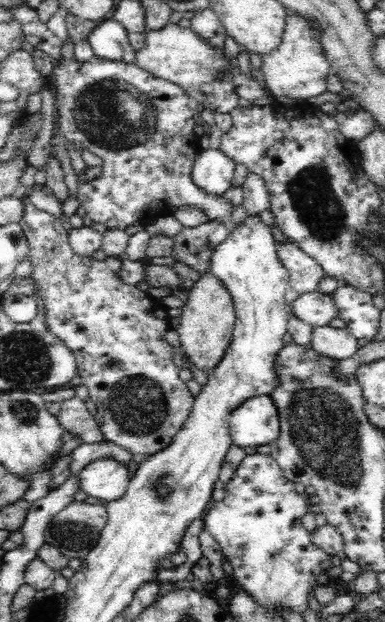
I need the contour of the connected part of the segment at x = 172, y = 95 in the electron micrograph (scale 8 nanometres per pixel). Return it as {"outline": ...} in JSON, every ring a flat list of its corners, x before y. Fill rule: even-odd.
{"outline":[[96,55,83,63,80,63,76,58,72,58,72,60,67,62,63,57,60,57,58,58,57,65,53,66,53,72,50,76,53,76,53,79,48,79,52,80,52,82,49,83,52,86,53,91,56,92,56,107,59,111,58,126,60,126,61,132,66,137,67,144,77,144,103,159,103,163,99,166,100,174,98,178,80,184,76,196,79,199,81,206,85,208,85,212,90,216,94,223,100,222,100,224,106,224,106,228,110,230,125,230,128,226,135,223,146,227,159,216,172,215,176,209,185,206,199,206,206,213,208,221,215,221,218,220,218,218,226,220,226,218,230,217,234,205,222,195,215,196,204,192,202,189,199,189,192,180,191,170,193,162,198,152,202,150,196,135,192,131,198,122,193,118,198,113,199,103,190,98,190,96,187,96,186,91,184,91,182,87,164,81,161,78,153,77,152,74,147,73,146,70,138,67,136,63,125,63,106,58,98,58]]}

